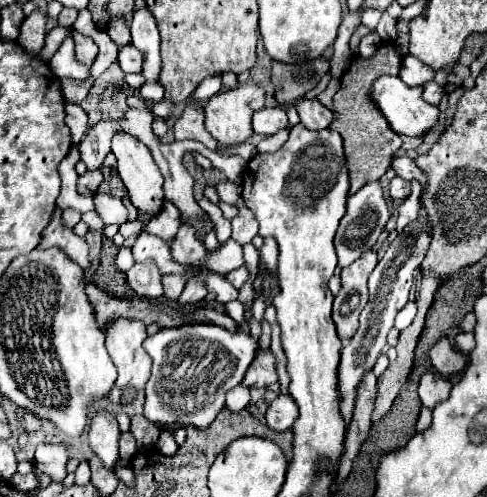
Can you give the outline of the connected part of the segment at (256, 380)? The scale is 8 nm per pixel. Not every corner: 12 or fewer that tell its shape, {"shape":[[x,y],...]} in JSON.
{"shape":[[257,353],[247,387],[269,387],[277,383],[275,355]]}

